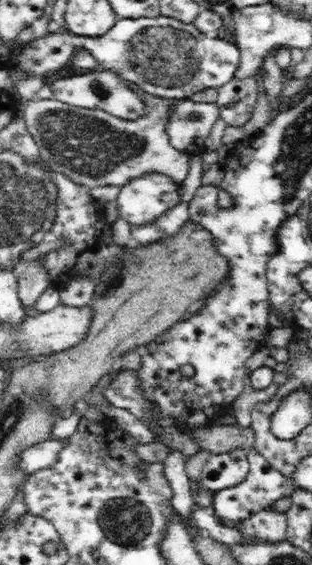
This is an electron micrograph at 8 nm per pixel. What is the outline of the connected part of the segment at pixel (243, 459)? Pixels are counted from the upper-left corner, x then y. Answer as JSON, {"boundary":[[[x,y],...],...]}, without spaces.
{"boundary":[[[234,450],[223,454],[210,454],[205,461],[197,485],[213,493],[240,483],[248,473],[247,452]]]}

